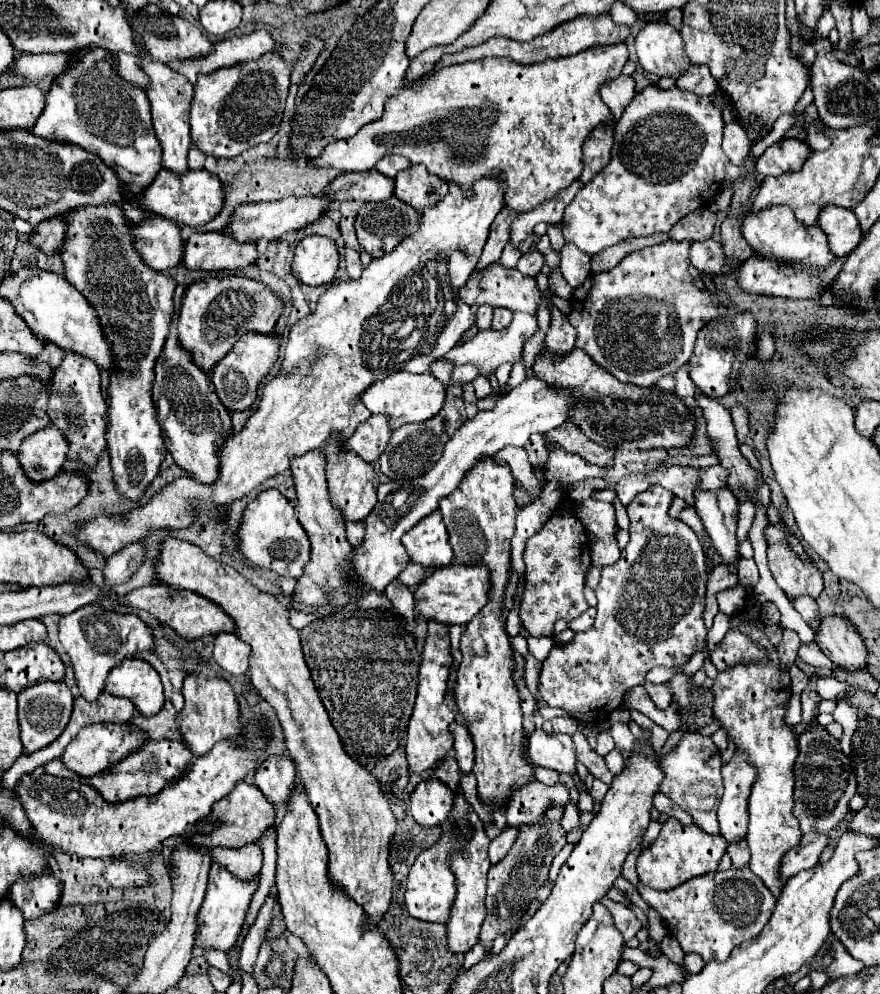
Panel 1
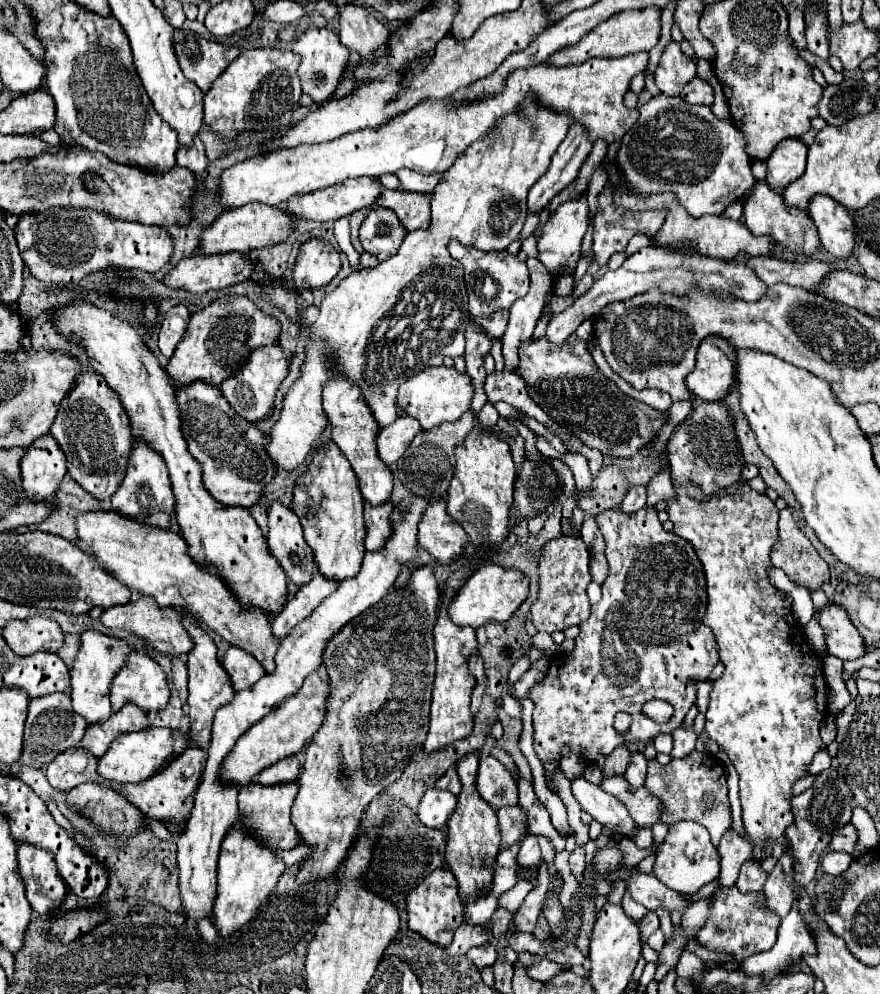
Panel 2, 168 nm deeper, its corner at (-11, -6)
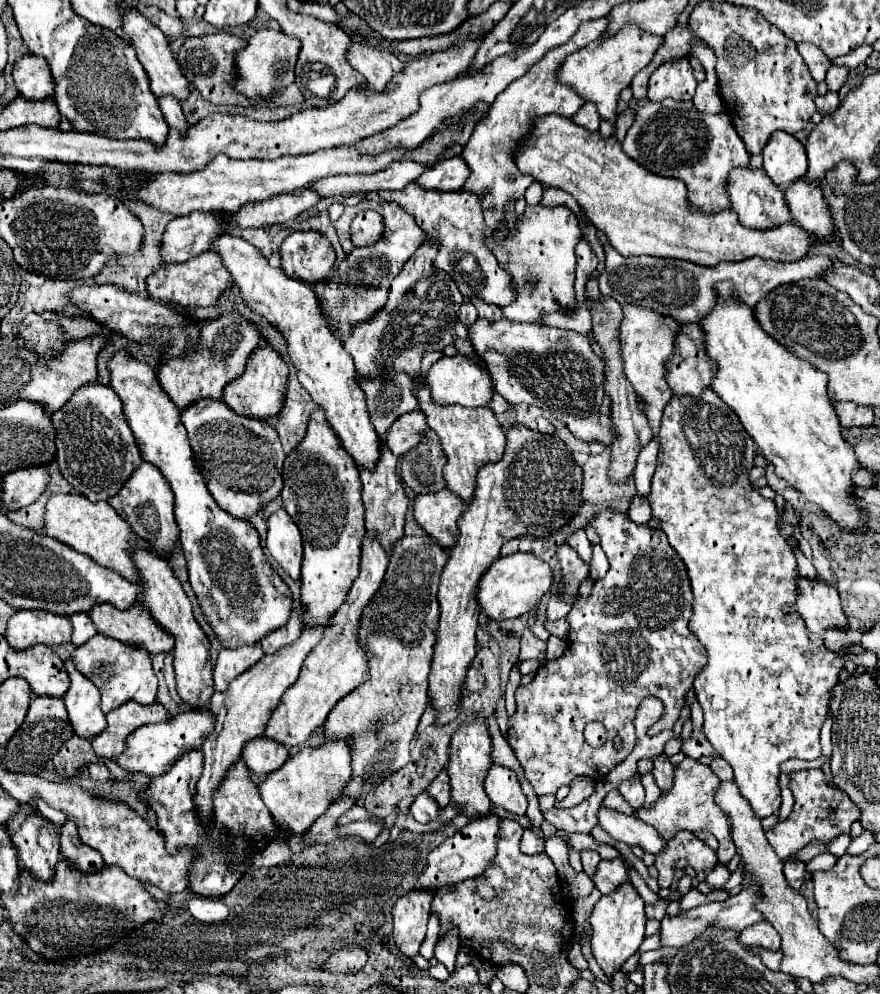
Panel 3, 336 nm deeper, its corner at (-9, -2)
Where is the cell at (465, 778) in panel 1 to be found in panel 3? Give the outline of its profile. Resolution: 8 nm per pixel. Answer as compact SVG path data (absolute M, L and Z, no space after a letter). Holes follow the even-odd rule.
M449 930L435 946L435 958L445 964L445 968L449 972L453 972L455 968L455 960L457 960L457 952L459 952L459 938L457 938L457 930Z

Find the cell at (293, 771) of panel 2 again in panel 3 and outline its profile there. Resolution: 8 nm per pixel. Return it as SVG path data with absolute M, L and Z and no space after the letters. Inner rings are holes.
M257 736L243 746L241 752L247 768L255 774L271 774L287 762L287 748L271 738Z

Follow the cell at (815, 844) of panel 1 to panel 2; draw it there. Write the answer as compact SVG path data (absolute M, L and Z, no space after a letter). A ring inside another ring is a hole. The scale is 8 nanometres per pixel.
M785 852L773 872L769 874L763 892L767 896L767 906L771 906L771 910L775 910L781 918L791 910L793 902L795 902L795 860L791 858L789 852Z

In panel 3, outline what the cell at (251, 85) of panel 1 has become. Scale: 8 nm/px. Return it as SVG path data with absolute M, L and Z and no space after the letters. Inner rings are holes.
M257 30L251 38L249 44L235 54L235 64L239 78L235 82L237 90L245 96L271 96L273 90L283 90L295 80L293 68L297 62L301 50L301 40L295 36L287 36L281 30Z

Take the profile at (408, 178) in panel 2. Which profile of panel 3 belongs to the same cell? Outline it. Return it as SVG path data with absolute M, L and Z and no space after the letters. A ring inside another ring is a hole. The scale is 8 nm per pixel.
M457 156L451 160L439 162L433 170L427 170L425 174L421 174L417 182L421 182L421 186L431 190L461 190L469 174L471 170L467 162L461 156Z

